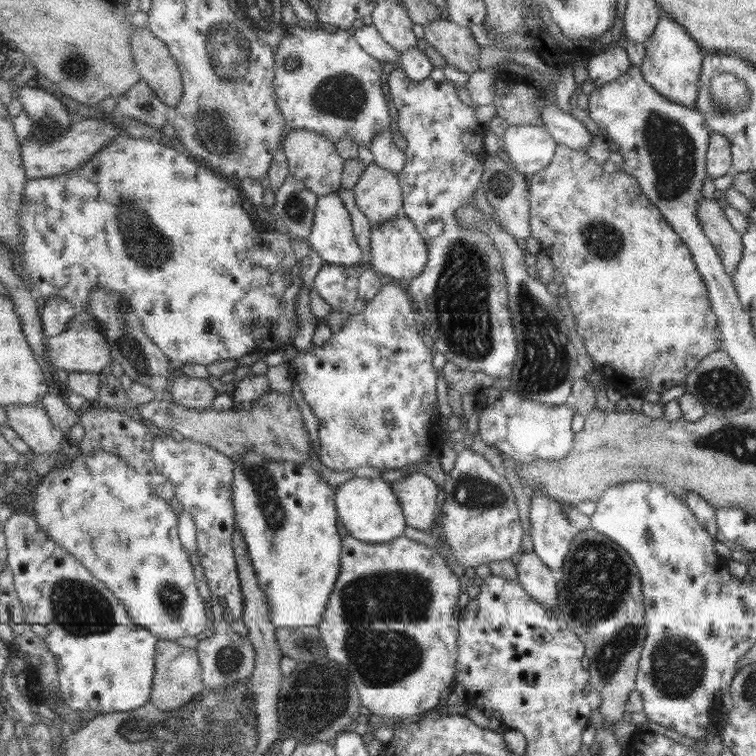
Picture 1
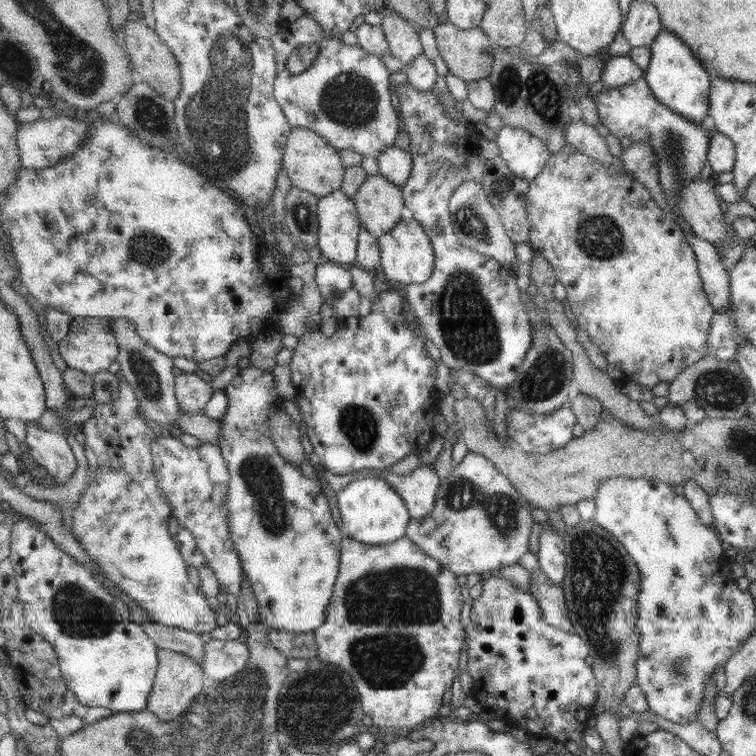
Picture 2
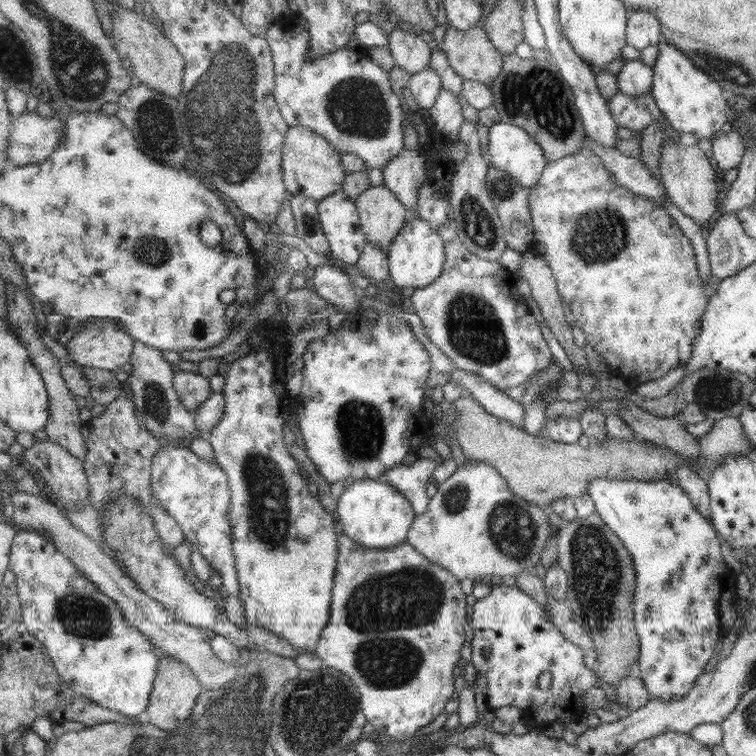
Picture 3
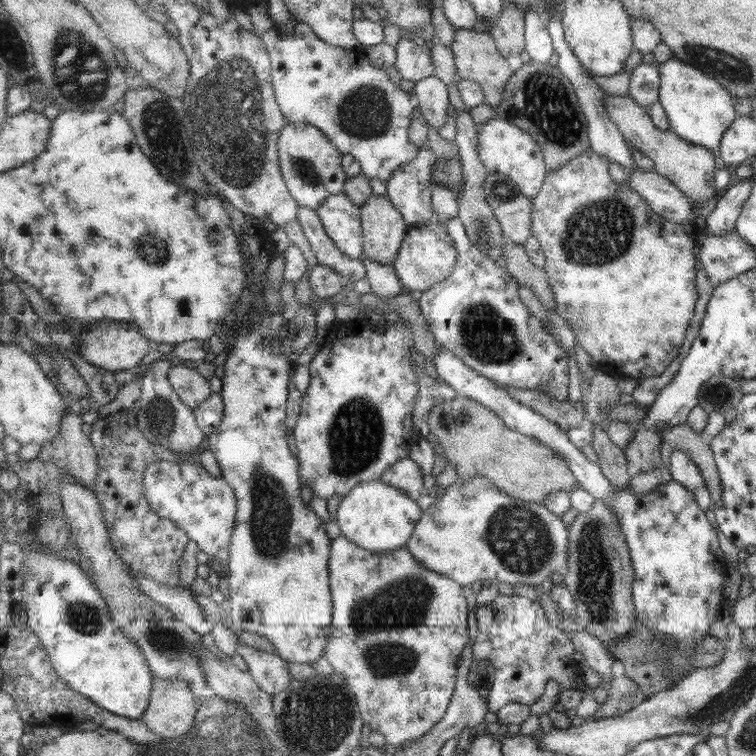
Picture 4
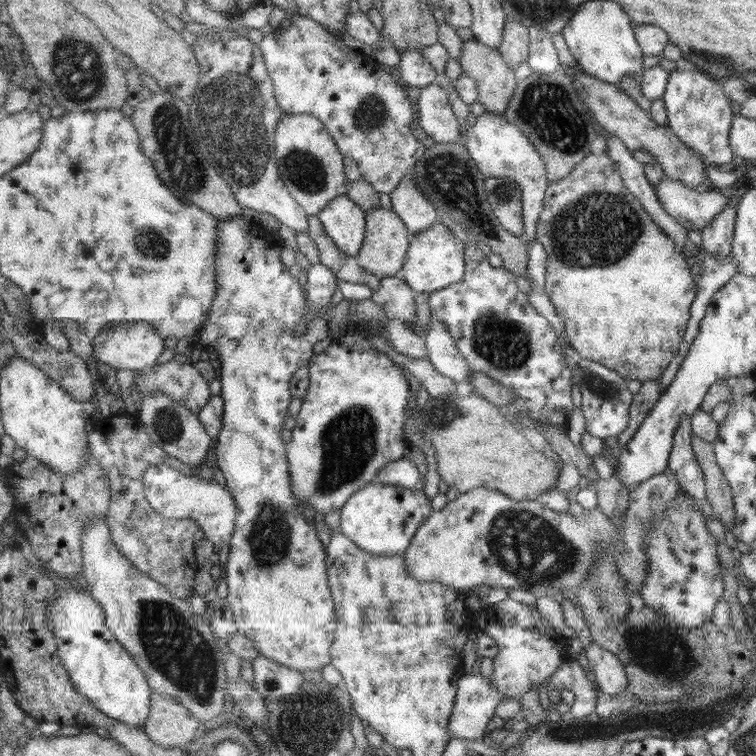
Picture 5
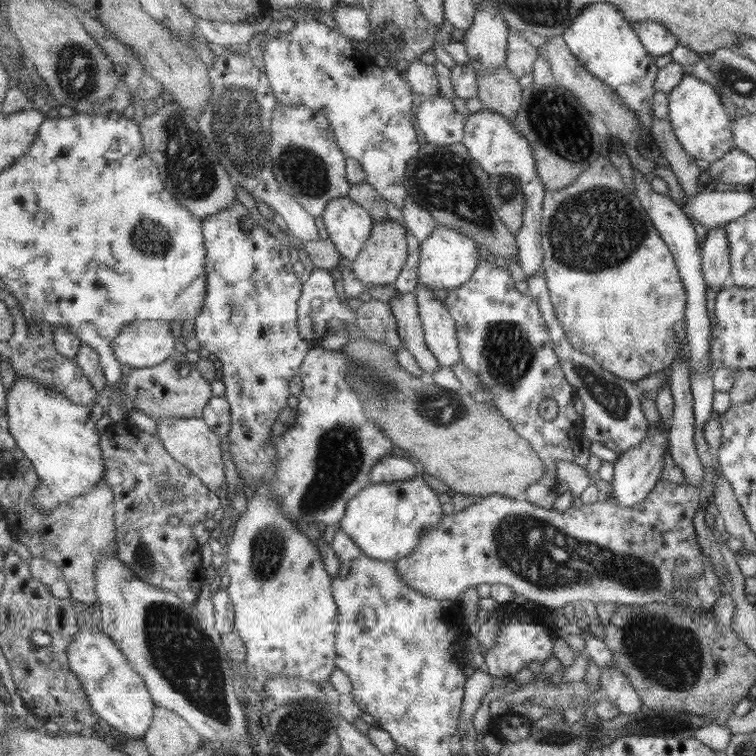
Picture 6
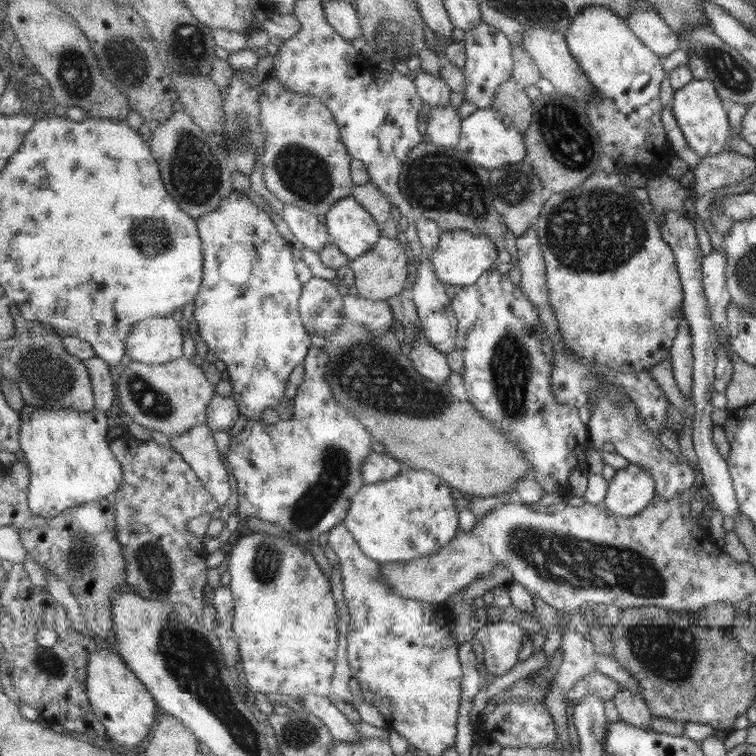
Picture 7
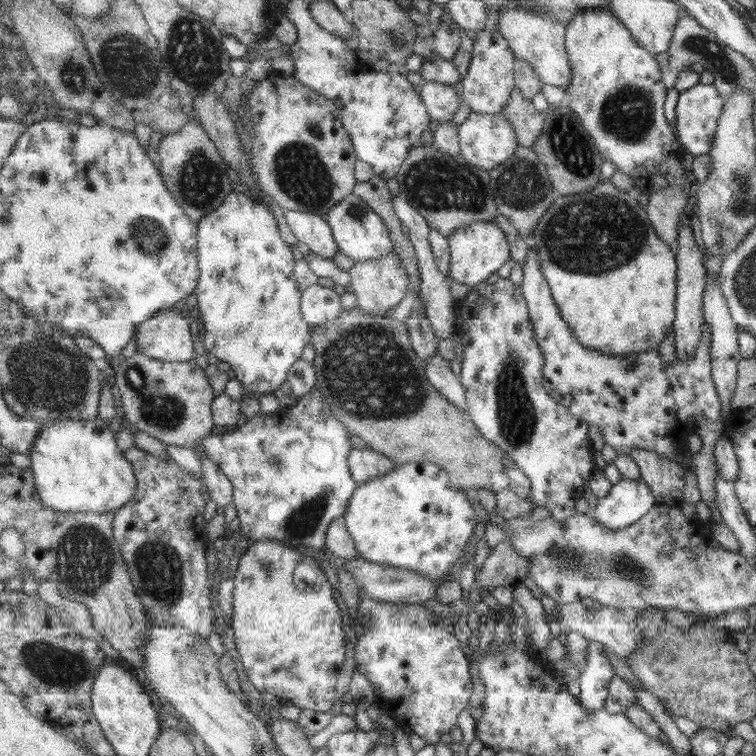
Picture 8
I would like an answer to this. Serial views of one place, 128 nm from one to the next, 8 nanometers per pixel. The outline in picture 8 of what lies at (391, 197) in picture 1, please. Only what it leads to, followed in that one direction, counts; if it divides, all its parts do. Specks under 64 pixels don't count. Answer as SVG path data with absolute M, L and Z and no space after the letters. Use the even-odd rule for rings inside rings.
M396 252L389 256L381 256L375 261L357 263L349 274L351 276L349 289L357 295L359 307L368 315L384 317L391 308L395 308L403 302L403 298L407 296L407 290L410 288L410 275L402 266L402 260Z

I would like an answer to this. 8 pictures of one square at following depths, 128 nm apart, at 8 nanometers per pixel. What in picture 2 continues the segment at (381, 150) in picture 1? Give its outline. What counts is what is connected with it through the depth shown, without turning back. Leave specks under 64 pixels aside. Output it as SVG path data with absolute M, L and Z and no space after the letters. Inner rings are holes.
M389 146L381 152L381 156L377 158L377 164L379 173L402 189L407 184L407 180L411 178L413 155L409 150L405 151L397 146Z

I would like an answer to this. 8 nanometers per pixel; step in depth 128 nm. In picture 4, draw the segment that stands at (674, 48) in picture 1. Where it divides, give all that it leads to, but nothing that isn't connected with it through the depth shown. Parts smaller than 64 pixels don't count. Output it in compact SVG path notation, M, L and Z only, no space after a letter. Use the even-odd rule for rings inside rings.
M673 56L659 63L657 72L659 73L657 100L665 112L668 131L716 155L723 132L736 118L733 97L715 82L714 78L709 78L694 66L689 66Z

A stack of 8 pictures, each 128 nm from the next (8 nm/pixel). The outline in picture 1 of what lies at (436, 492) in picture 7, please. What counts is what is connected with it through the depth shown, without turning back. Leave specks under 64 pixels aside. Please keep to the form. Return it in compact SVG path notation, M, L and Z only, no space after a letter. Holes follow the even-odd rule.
M353 478L336 489L339 521L350 536L367 543L383 543L403 537L408 528L402 503L392 483L382 479Z

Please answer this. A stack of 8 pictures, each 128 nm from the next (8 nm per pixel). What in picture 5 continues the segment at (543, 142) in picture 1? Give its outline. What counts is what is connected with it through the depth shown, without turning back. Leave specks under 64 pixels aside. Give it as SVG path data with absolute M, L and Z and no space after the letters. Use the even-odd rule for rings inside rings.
M485 112L476 118L473 126L468 126L467 147L471 156L478 162L479 170L488 177L507 177L519 183L522 190L523 222L525 222L525 242L535 242L535 224L539 220L542 201L547 188L547 178L543 170L541 156L531 144L526 134L508 122L503 114Z

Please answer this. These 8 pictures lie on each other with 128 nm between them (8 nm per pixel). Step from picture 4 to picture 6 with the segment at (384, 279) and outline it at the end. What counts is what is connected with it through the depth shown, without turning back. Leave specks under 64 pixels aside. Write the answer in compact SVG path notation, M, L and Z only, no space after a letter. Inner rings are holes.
M415 291L399 292L399 296L391 300L389 305L397 317L403 345L412 353L425 376L437 372L442 367L441 361L427 346Z

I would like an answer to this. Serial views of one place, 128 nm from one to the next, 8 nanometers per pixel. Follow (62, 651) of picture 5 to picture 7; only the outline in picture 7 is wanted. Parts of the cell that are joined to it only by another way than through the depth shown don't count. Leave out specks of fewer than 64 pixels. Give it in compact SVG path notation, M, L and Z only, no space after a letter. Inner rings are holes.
M103 648L93 652L89 656L87 669L89 669L87 688L90 701L97 718L106 726L108 738L131 750L139 748L139 744L151 734L156 724L158 703L155 702L154 695L114 648Z

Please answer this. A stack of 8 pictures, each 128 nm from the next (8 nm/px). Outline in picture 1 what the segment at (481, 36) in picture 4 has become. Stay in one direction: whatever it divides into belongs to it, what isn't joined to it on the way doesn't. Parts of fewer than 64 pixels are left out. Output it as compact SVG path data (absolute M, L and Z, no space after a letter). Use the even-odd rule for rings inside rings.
M449 18L441 19L424 27L424 38L435 51L445 58L449 66L469 75L481 70L481 64L479 64L481 46L479 46L479 42L475 40L475 36L471 34L471 30L466 27L459 26L459 24L452 22Z

